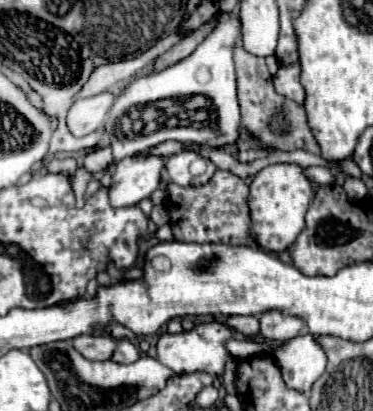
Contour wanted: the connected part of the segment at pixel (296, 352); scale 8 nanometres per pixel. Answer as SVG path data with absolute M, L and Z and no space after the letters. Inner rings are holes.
M297 335L275 351L275 361L289 389L309 393L311 385L325 371L325 353L313 335Z

